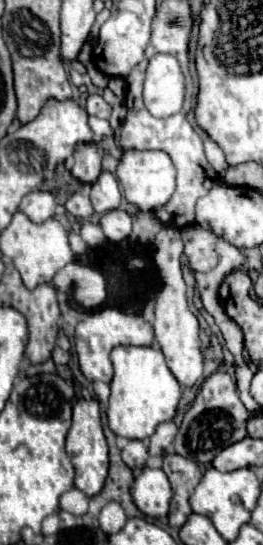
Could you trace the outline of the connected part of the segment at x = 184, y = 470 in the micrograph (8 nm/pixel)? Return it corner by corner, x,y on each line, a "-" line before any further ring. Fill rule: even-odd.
166,454
162,470
172,484
172,504
168,512
168,522
170,526
182,526
192,514
188,500
202,478
202,472
196,462
178,454

